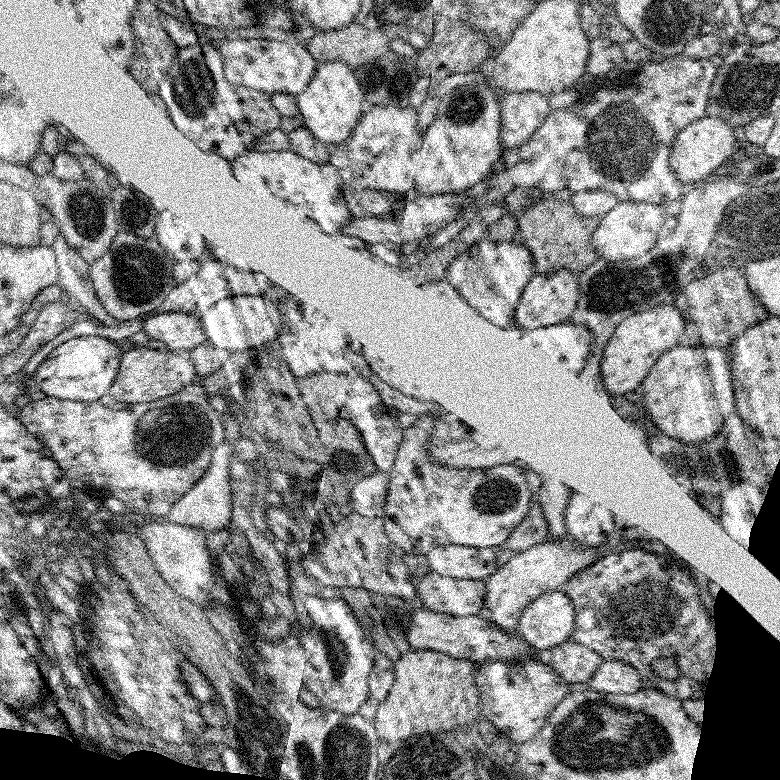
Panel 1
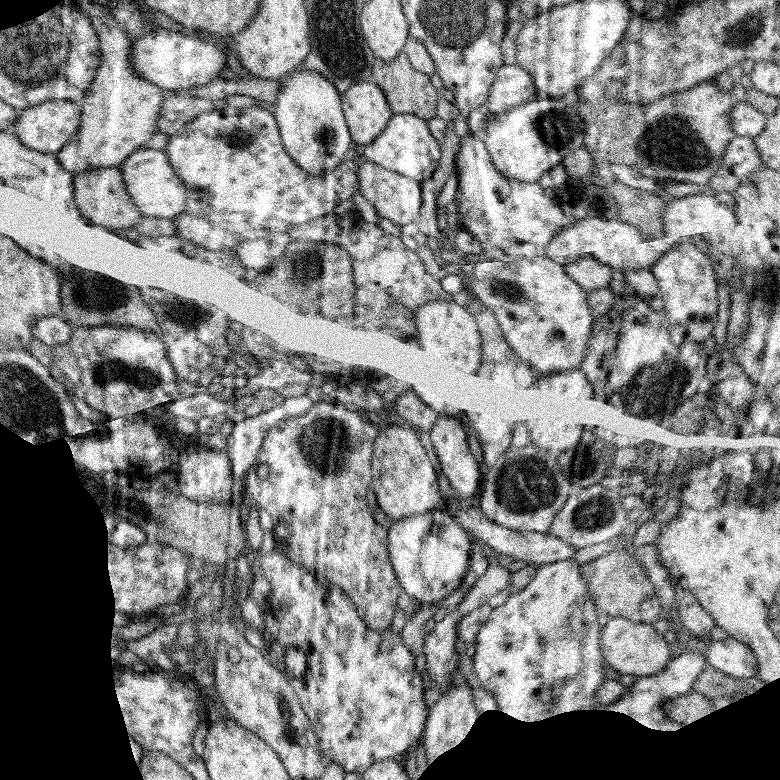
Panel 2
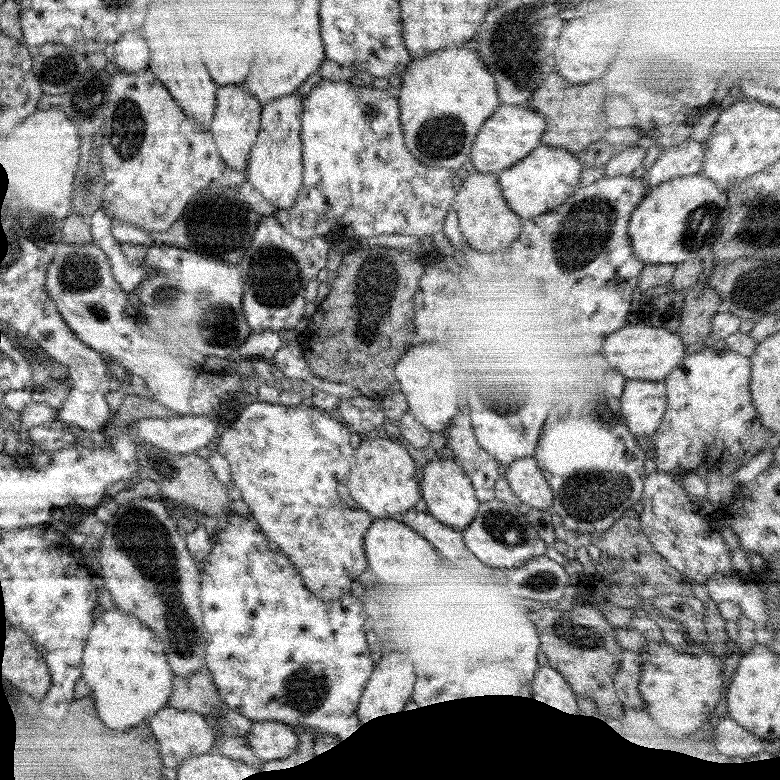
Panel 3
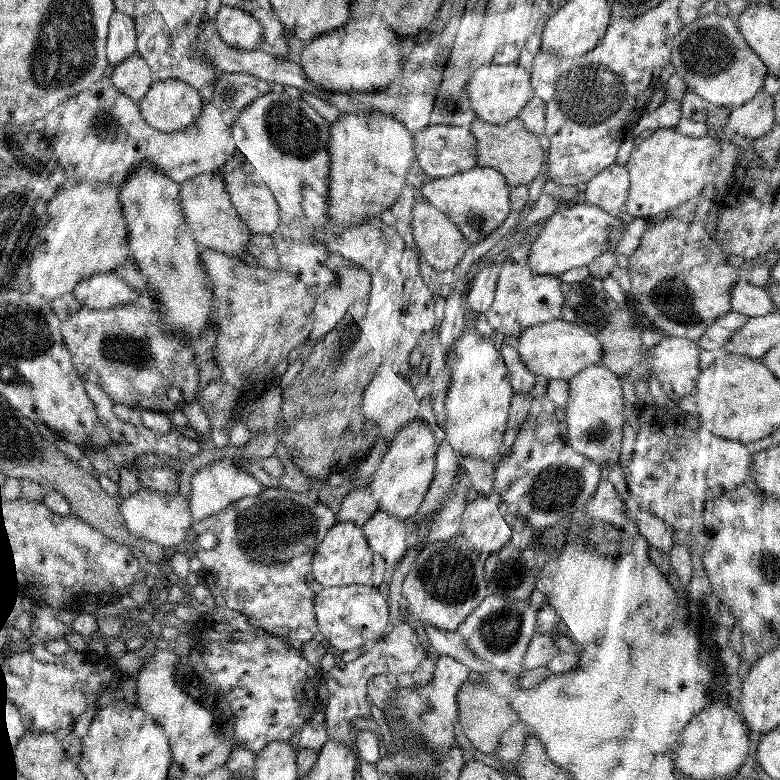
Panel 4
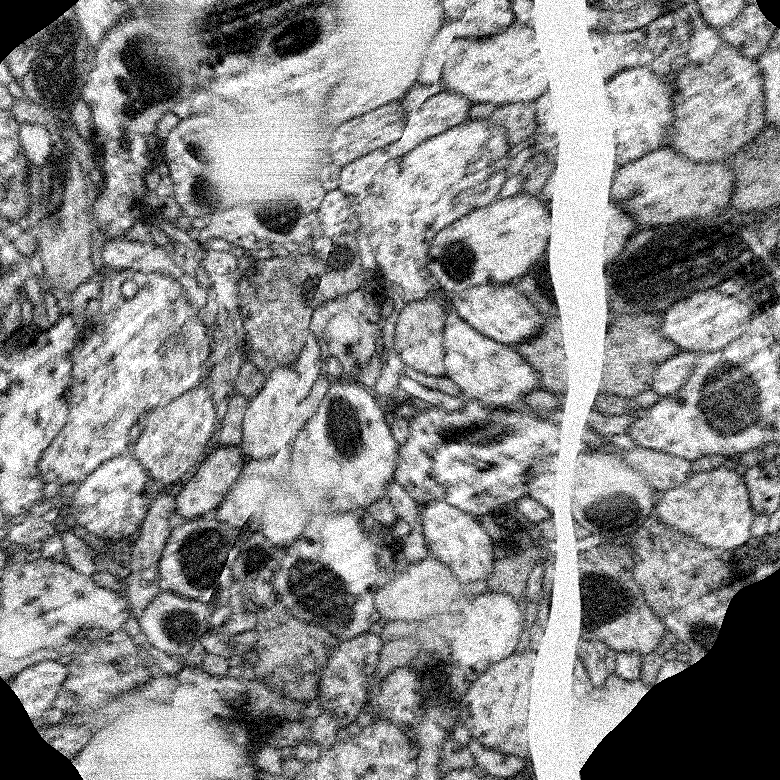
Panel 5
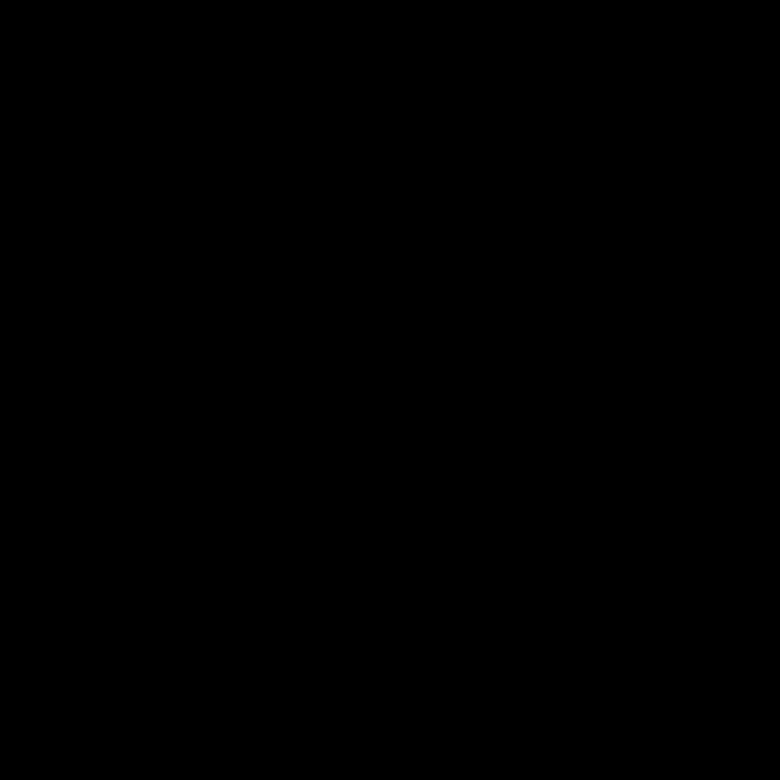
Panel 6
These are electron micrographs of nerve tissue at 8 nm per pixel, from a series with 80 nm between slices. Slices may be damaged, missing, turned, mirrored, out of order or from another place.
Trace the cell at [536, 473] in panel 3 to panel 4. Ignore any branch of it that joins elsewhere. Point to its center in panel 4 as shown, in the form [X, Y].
[492, 525]

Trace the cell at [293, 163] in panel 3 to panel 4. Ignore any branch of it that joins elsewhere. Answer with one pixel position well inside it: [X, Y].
[249, 187]

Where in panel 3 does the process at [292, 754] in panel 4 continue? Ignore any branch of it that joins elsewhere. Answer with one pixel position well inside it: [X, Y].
[274, 742]

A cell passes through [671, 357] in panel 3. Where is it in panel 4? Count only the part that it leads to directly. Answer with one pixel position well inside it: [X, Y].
[557, 349]

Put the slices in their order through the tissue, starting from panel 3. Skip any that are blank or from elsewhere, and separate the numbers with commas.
3, 5, 2, 1, 4

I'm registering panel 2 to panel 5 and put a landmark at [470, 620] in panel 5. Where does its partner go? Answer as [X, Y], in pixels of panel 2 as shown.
[728, 240]

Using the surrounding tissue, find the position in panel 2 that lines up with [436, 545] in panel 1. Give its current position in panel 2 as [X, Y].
[185, 206]

